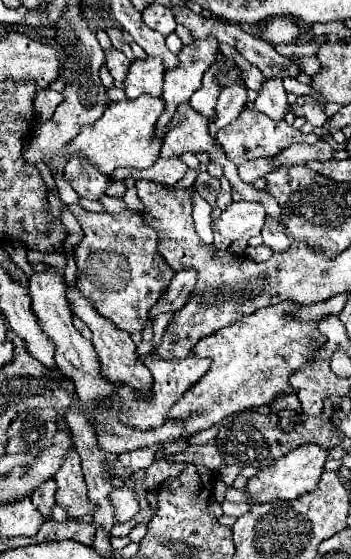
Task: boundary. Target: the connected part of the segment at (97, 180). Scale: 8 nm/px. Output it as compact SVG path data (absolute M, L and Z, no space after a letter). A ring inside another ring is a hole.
M72 155L64 169L64 179L72 185L72 189L86 199L100 199L108 187L108 175L104 175L96 165L88 163L80 155Z

